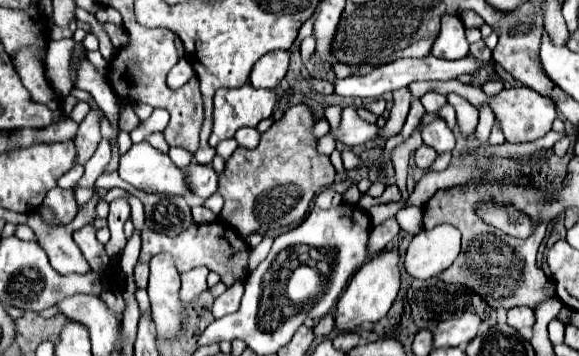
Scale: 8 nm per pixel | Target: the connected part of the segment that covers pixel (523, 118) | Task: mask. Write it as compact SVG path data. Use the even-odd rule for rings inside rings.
M413 81L409 85L411 89L411 95L415 99L423 97L425 93L429 91L437 91L437 93L443 93L443 95L449 95L449 93L457 93L461 97L465 97L473 107L481 109L483 105L489 105L491 111L495 113L499 125L501 125L501 131L505 135L505 141L509 143L523 143L523 141L535 141L539 137L543 137L545 133L551 131L551 125L557 117L557 109L555 109L555 103L549 99L549 97L543 97L539 95L537 91L521 85L521 87L511 87L511 89L503 89L499 91L497 95L485 95L485 91L481 87L475 87L475 85L463 85L461 81Z

